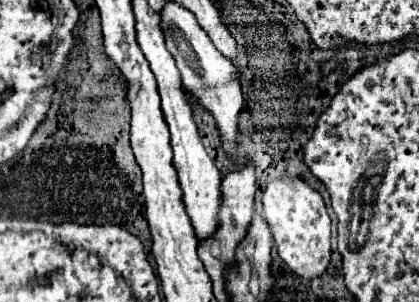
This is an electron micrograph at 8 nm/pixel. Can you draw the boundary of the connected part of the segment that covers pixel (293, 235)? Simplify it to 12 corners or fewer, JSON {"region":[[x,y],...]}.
{"region":[[275,179],[263,217],[303,279],[331,261],[331,219],[303,179]]}

